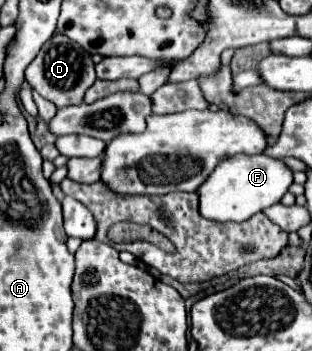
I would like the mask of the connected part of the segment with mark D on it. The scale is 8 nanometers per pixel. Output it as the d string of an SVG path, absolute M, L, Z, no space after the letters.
M55 33L41 47L41 53L33 59L33 63L27 67L25 79L37 93L41 93L45 99L53 101L61 109L61 107L67 107L67 105L79 105L83 101L85 91L97 79L93 67L95 65L91 61L91 55L83 47L73 43L69 37Z

